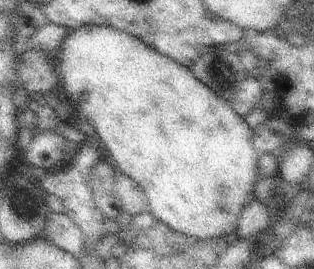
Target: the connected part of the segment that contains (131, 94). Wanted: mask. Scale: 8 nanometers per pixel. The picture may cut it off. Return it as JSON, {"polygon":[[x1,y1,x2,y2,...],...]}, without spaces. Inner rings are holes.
{"polygon":[[81,25,59,47,57,67,61,77,61,93,67,103,91,123,101,143,111,153,115,171,131,177,147,197,151,213,169,229,195,237,199,241,225,241,239,227,239,213,255,199,255,183,261,179,257,151,253,147,253,129,237,115,233,105,203,85,187,67,167,55,155,53,135,35,127,35,115,27]]}

